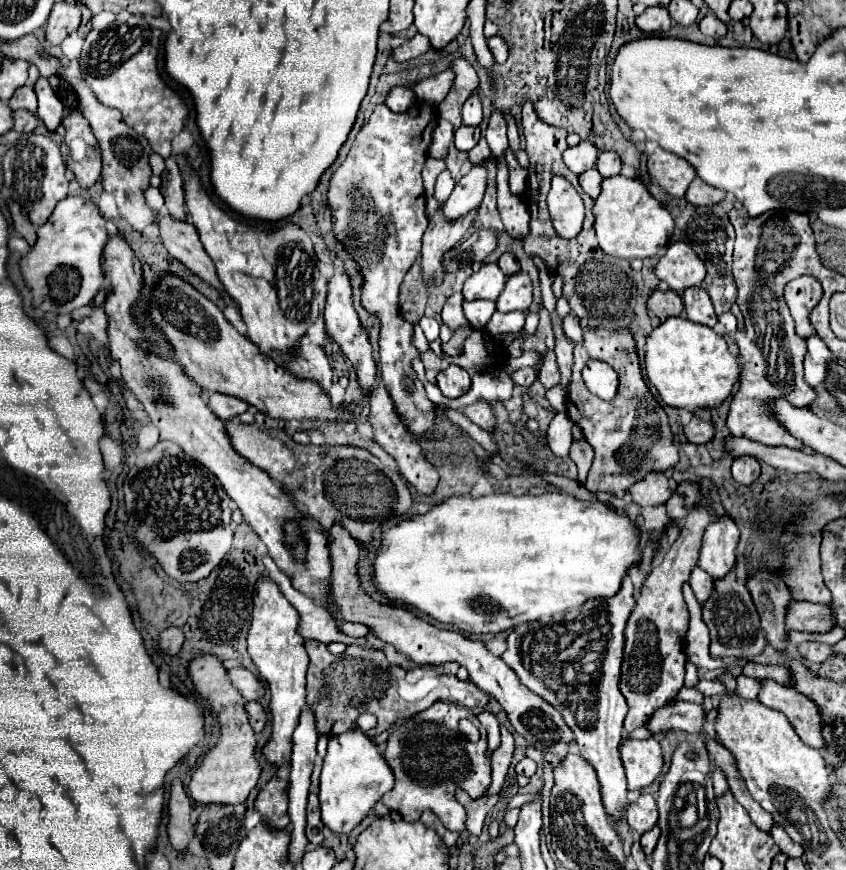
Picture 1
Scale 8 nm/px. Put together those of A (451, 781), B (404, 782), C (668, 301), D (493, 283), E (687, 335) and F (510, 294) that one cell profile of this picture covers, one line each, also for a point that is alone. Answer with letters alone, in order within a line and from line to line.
A B
C
D
E
F

